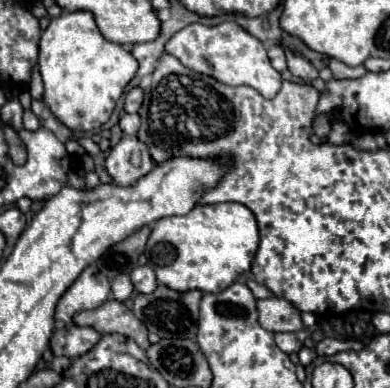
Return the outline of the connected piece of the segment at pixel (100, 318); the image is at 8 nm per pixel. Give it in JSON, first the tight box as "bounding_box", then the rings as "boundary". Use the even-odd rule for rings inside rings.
{"bounding_box":[73,300,151,350],"boundary":[[[107,300],[103,306],[95,308],[95,310],[85,310],[75,314],[73,322],[77,326],[91,326],[101,334],[123,334],[133,338],[143,350],[147,350],[151,346],[149,338],[147,338],[147,328],[145,324],[135,318],[135,314],[117,300]]]}

